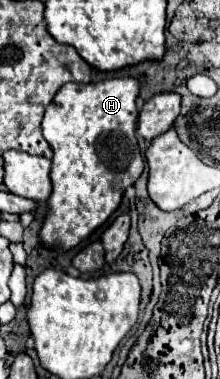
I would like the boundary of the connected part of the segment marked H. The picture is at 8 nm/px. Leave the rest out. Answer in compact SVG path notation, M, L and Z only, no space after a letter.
M111 78L99 84L65 84L45 110L43 136L53 150L51 166L51 198L47 202L47 214L39 230L41 246L49 250L73 250L79 242L87 240L99 226L103 226L109 216L119 208L123 192L135 184L143 172L143 158L135 138L137 130L137 106L139 80L135 78Z

